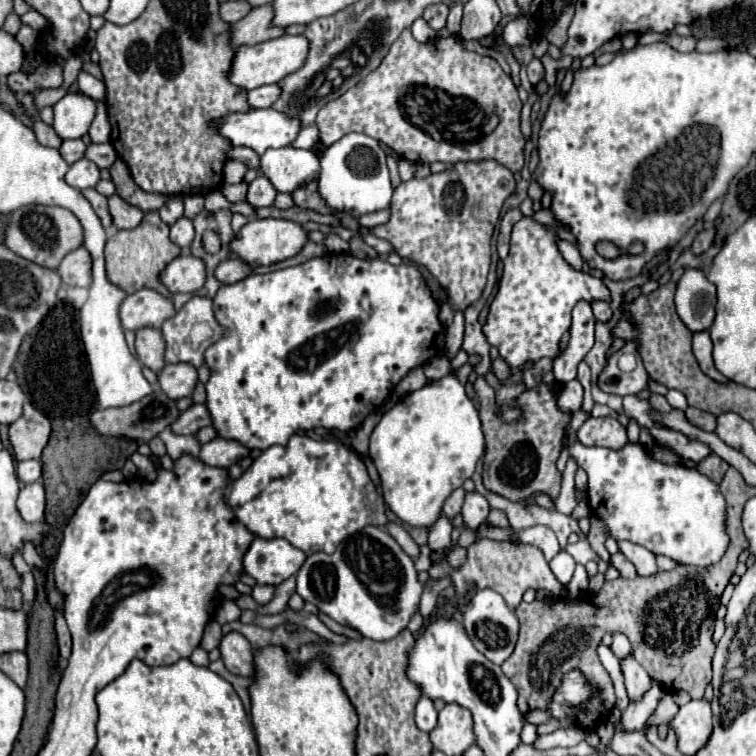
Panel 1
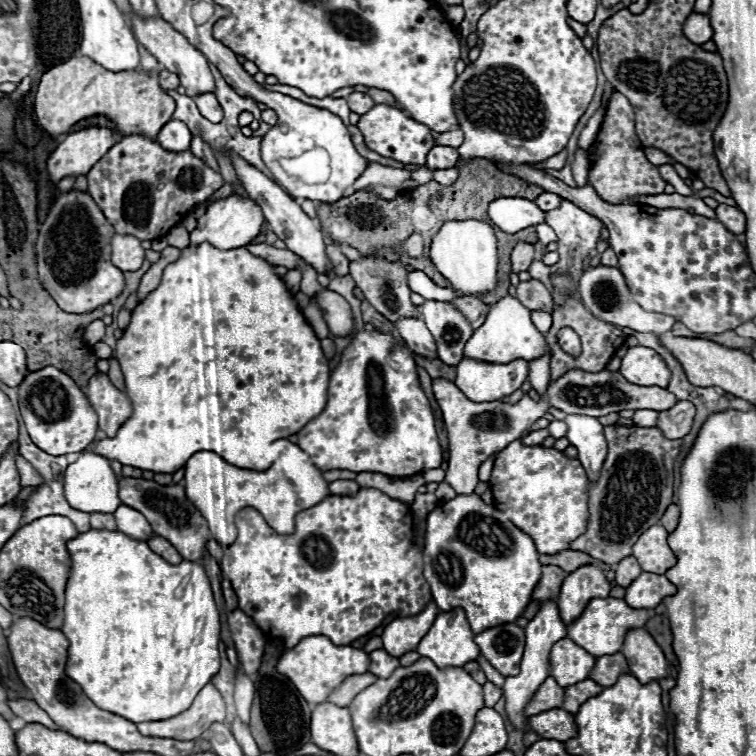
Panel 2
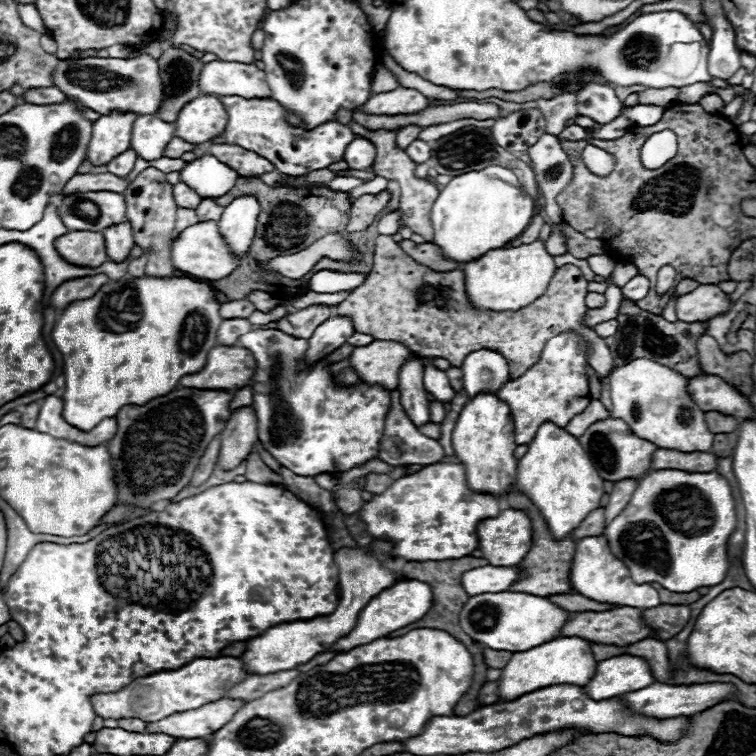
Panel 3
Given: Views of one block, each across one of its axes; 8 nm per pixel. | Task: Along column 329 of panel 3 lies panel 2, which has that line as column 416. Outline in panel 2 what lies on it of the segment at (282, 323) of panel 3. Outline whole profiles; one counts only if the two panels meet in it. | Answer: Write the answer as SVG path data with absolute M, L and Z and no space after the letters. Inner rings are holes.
M360 258L358 262L350 262L350 276L356 286L362 290L366 300L390 322L398 322L400 318L420 318L418 308L410 300L410 288L406 284L406 268L400 262L388 262L380 258Z

